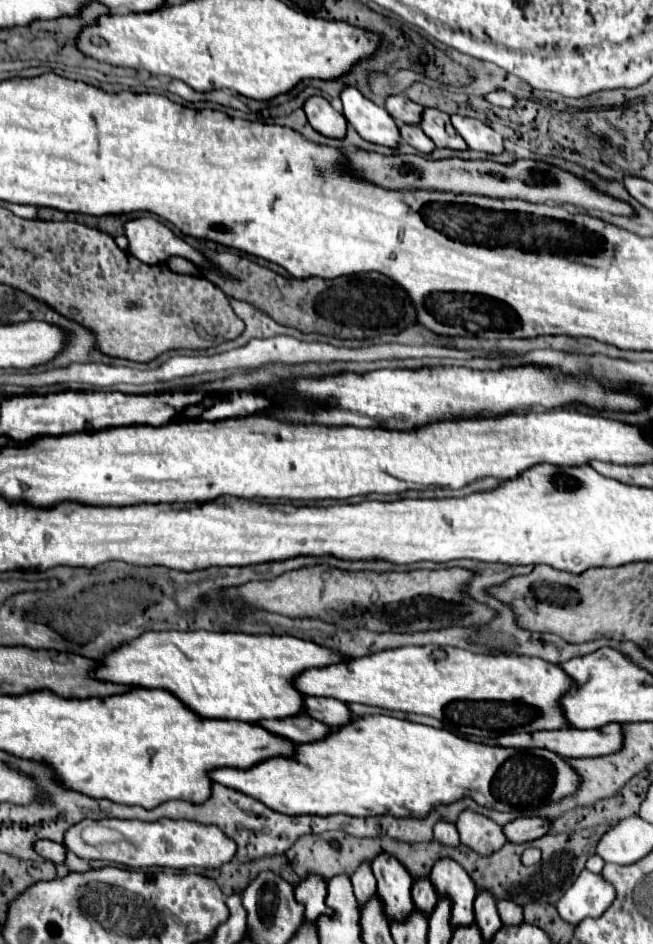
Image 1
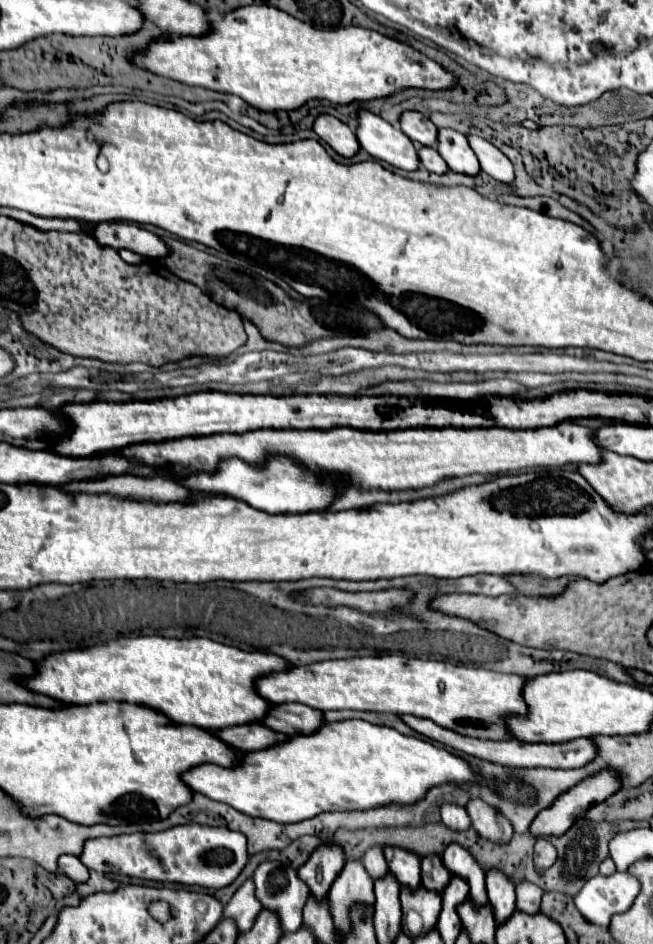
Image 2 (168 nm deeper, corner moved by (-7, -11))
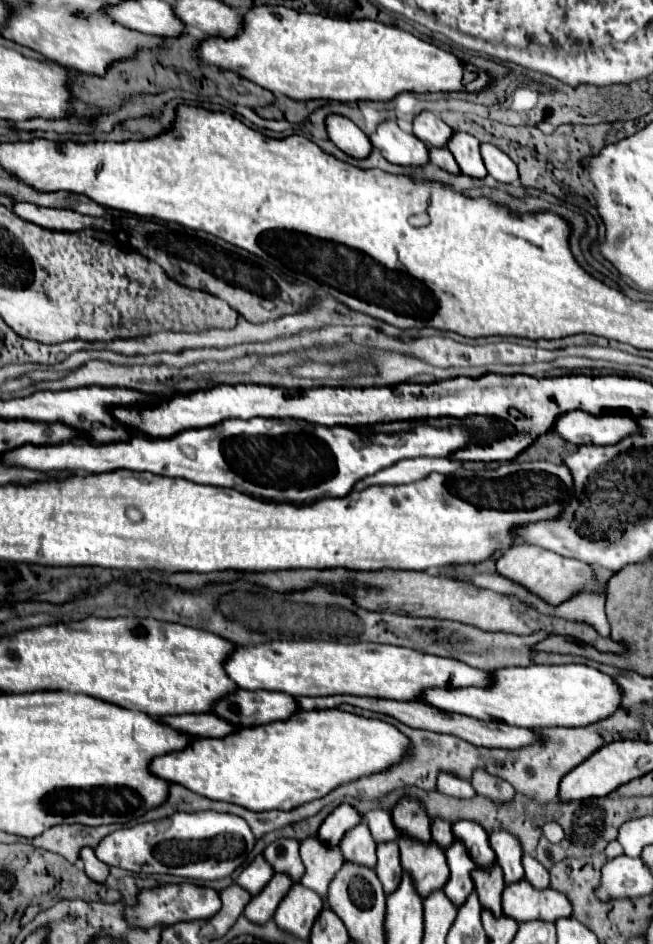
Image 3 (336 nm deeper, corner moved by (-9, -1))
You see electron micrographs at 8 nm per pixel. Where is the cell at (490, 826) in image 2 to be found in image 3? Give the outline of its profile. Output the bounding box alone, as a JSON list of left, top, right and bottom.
[471,768,515,802]

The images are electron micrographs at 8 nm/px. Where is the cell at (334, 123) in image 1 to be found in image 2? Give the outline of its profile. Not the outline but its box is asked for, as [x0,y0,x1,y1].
[313,114,359,158]

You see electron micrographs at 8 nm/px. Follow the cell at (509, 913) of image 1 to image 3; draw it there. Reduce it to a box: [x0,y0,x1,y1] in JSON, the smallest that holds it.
[523,856,549,888]

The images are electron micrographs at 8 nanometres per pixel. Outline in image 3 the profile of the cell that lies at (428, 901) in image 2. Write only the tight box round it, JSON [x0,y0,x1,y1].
[399,836,449,898]

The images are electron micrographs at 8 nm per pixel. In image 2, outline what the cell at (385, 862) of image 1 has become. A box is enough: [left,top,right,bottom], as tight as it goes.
[383,848,421,890]

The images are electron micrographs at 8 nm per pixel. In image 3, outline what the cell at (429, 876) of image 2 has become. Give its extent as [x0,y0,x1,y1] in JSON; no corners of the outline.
[431,820,453,848]

